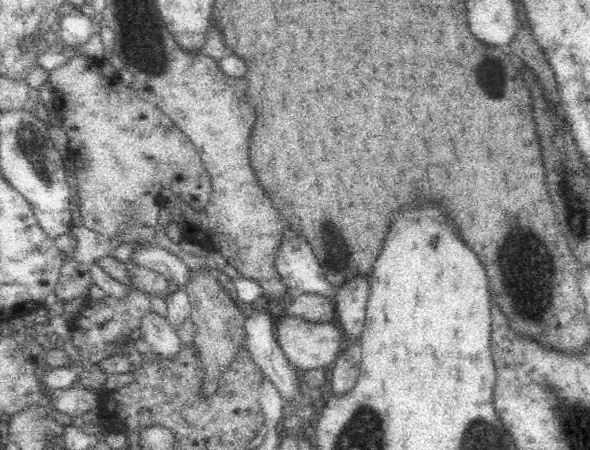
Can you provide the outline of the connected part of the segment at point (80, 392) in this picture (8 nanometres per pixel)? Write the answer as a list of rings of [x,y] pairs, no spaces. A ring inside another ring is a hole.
[[[75,385],[68,389],[54,389],[51,404],[57,412],[71,418],[72,422],[80,423],[83,414],[96,413],[100,396],[97,392]]]

